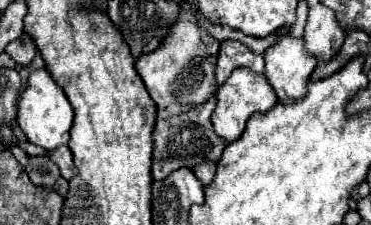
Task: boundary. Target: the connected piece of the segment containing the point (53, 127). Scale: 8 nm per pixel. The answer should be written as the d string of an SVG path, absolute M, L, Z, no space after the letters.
M47 69L31 71L25 91L21 93L17 123L31 143L35 143L47 151L53 151L53 149L69 143L69 129L73 125L73 107L69 105L61 87L51 79Z

